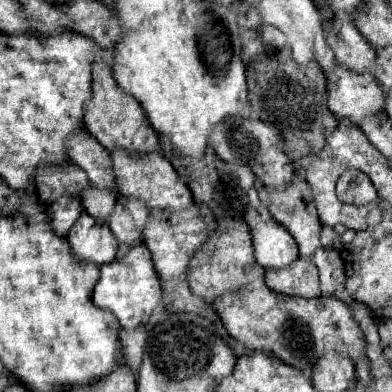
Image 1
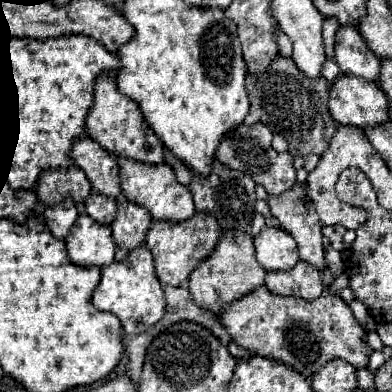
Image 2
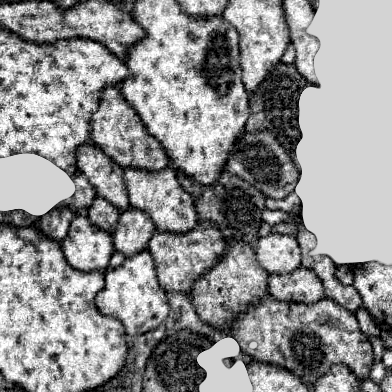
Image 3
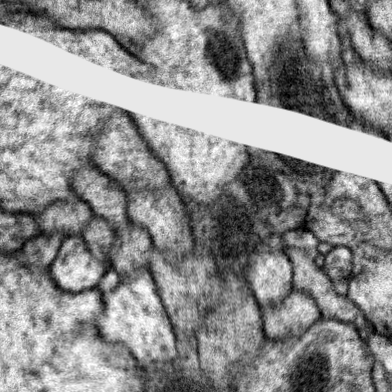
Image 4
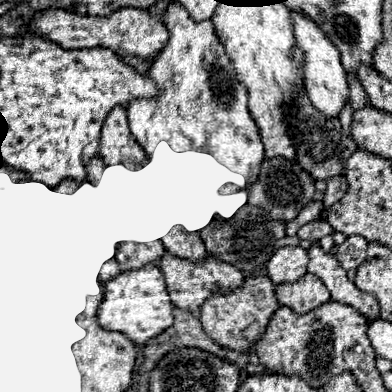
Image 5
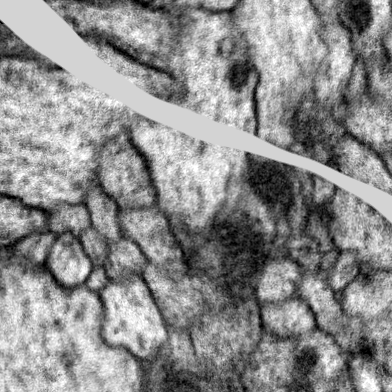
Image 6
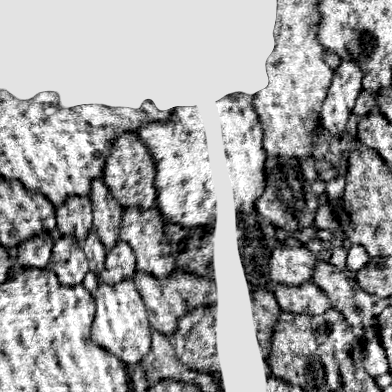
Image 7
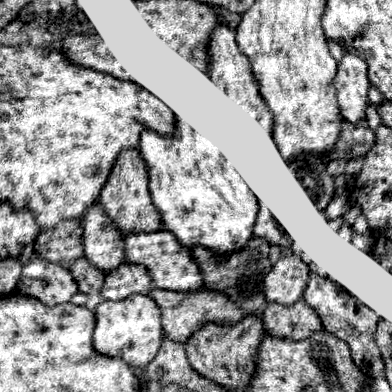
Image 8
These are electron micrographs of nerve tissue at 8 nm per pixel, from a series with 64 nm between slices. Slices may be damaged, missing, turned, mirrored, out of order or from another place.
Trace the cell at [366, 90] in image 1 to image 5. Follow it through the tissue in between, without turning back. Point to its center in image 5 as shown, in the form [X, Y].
[388, 136]

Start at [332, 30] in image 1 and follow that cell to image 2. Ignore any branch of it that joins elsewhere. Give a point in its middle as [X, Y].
[354, 58]

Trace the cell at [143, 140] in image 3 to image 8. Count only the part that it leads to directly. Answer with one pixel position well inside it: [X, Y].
[125, 192]

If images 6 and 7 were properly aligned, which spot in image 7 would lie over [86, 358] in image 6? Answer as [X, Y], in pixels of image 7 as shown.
[71, 347]

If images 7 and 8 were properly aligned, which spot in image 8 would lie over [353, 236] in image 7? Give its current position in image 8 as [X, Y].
[358, 204]

